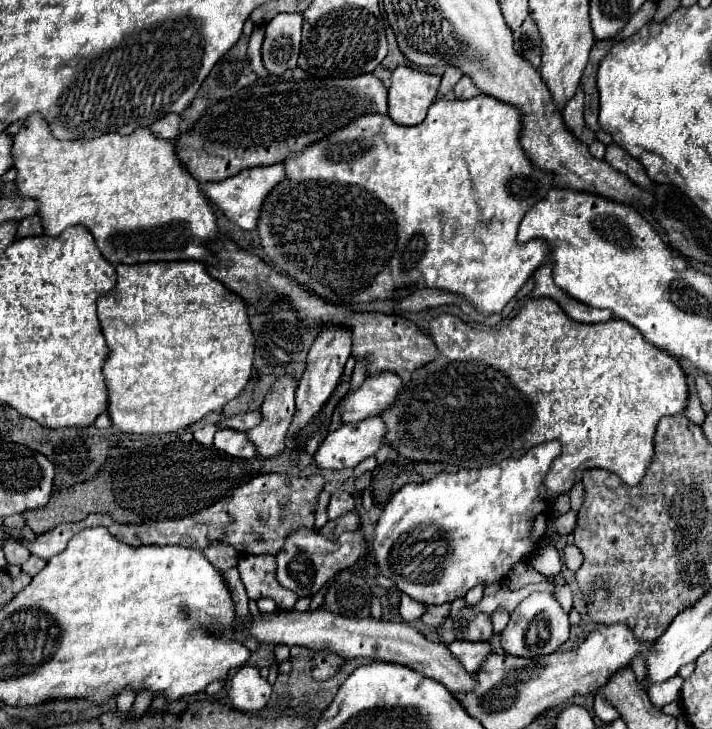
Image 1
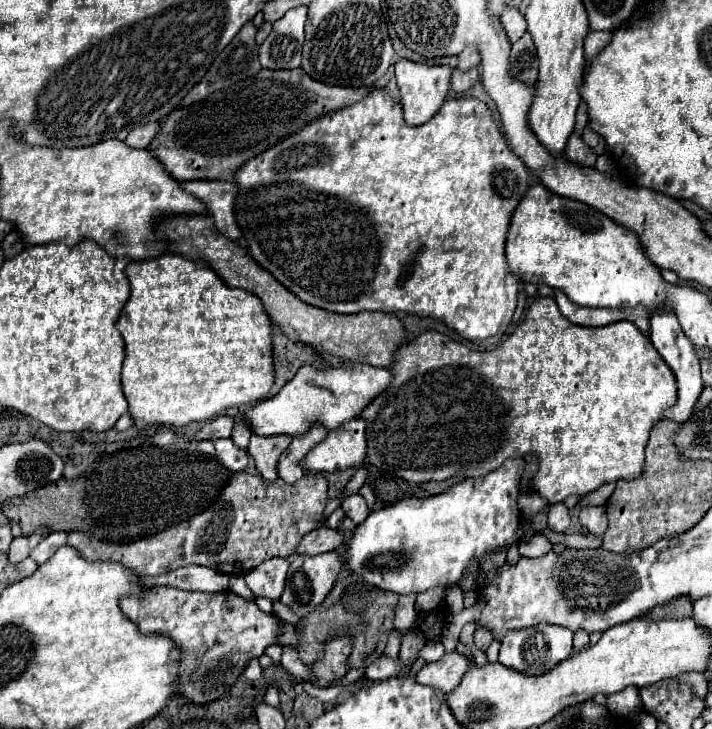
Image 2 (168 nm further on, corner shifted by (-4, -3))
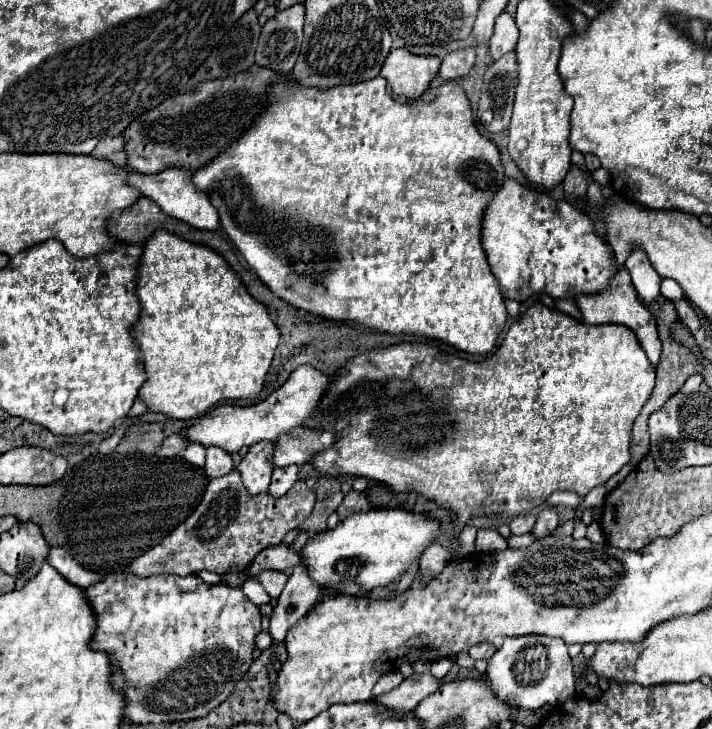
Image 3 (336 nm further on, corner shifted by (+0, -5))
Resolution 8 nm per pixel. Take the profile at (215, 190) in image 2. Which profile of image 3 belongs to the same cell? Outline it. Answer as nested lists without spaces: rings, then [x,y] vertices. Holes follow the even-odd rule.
[[[163,170],[155,176],[145,176],[145,174],[133,172],[133,174],[129,174],[127,182],[131,186],[135,186],[143,196],[151,198],[163,212],[167,212],[173,218],[185,220],[187,224],[191,224],[195,228],[201,228],[201,230],[209,230],[209,232],[217,232],[221,228],[221,224],[215,216],[215,208],[209,202],[209,196],[195,188],[189,170]]]

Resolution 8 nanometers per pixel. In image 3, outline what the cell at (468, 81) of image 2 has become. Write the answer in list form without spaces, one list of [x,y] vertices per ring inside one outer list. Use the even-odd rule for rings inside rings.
[[[463,48],[463,50],[451,52],[443,60],[439,76],[443,80],[449,80],[449,82],[465,78],[469,74],[469,70],[473,68],[473,62],[475,62],[475,50],[473,48]]]

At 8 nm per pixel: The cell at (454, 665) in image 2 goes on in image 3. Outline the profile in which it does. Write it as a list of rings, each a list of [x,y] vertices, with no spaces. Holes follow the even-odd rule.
[[[431,672],[425,674],[413,674],[405,678],[397,688],[393,688],[389,694],[383,694],[377,698],[379,704],[399,710],[399,712],[409,712],[413,710],[423,698],[433,694],[441,686],[441,680],[437,680]]]

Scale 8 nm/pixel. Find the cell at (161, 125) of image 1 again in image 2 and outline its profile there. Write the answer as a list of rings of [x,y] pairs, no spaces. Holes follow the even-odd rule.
[[[143,124],[133,128],[133,132],[129,132],[129,136],[125,138],[125,144],[129,148],[147,148],[149,142],[157,136],[159,132],[159,124]]]

